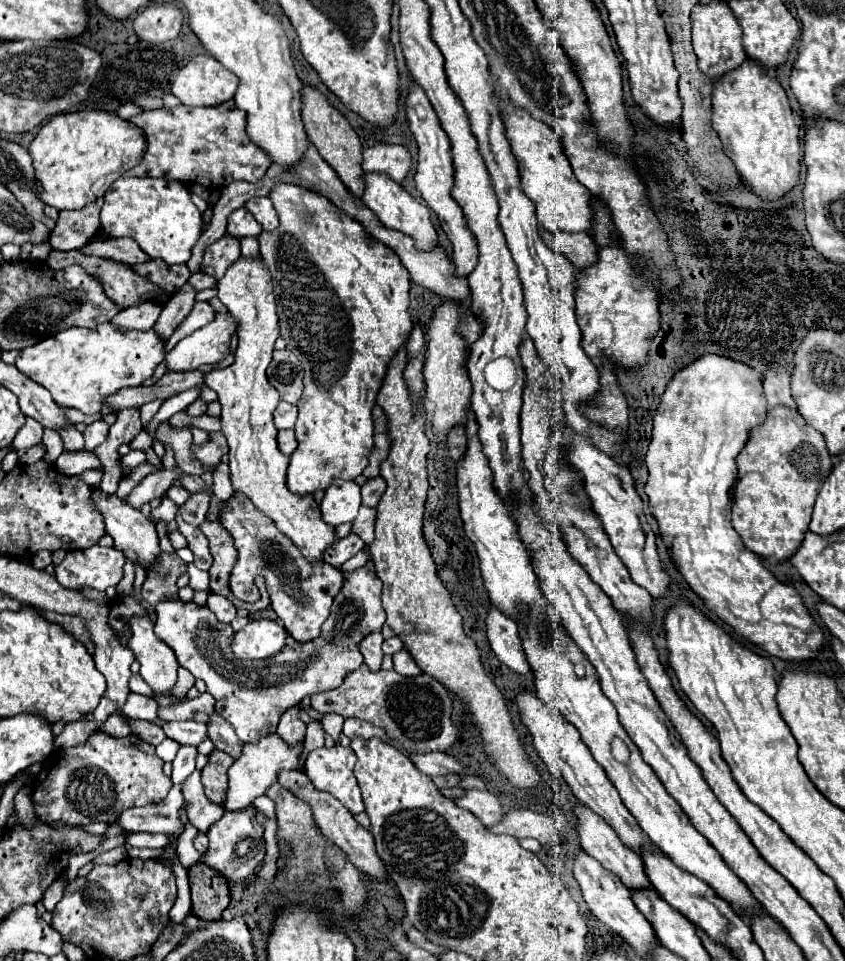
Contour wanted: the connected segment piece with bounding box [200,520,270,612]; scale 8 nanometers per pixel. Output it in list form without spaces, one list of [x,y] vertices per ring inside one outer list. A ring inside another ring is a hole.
[[[204,520],[200,530],[204,532],[204,536],[208,538],[210,542],[210,552],[212,552],[213,563],[210,567],[210,592],[216,592],[216,594],[224,594],[236,608],[246,608],[248,612],[256,612],[256,610],[264,610],[270,606],[270,598],[268,598],[268,592],[266,592],[266,586],[264,586],[264,578],[258,578],[258,590],[262,594],[262,598],[254,604],[250,602],[242,602],[238,600],[232,590],[230,590],[230,574],[232,574],[232,568],[238,560],[238,552],[236,552],[236,546],[234,546],[234,538],[228,530],[224,530],[222,522],[214,520]]]

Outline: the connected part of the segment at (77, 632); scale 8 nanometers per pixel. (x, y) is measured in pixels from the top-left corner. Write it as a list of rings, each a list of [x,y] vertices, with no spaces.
[[[44,612],[44,616],[50,620],[50,622],[58,622],[60,626],[64,626],[70,634],[74,634],[74,638],[78,638],[86,650],[90,654],[94,654],[94,642],[92,642],[92,636],[90,636],[90,630],[86,628],[86,622],[80,618],[80,616],[68,616],[68,614],[56,614],[56,612]]]

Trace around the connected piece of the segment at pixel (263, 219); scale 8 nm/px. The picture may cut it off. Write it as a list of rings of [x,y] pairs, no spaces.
[[[266,196],[264,198],[250,198],[244,204],[244,208],[254,214],[254,218],[262,224],[264,230],[274,230],[278,226],[278,214],[276,214],[270,198],[266,198]]]

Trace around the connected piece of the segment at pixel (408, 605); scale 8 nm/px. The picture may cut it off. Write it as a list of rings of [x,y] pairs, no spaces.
[[[402,346],[398,356],[390,364],[390,370],[376,400],[390,420],[388,432],[394,438],[390,454],[382,462],[380,470],[380,476],[386,480],[388,488],[378,504],[376,538],[368,546],[376,564],[376,574],[384,584],[382,604],[388,616],[386,624],[402,640],[404,648],[412,654],[414,662],[422,668],[422,672],[440,680],[468,708],[474,724],[480,730],[482,748],[488,760],[508,780],[508,784],[516,790],[536,792],[542,788],[544,778],[524,750],[520,734],[514,728],[508,704],[498,686],[488,678],[480,662],[476,642],[464,634],[462,616],[456,610],[450,592],[436,576],[436,564],[422,534],[424,502],[428,492],[426,454],[430,452],[430,444],[424,434],[426,416],[414,410],[408,388],[404,386],[402,370],[406,358],[408,356]]]

